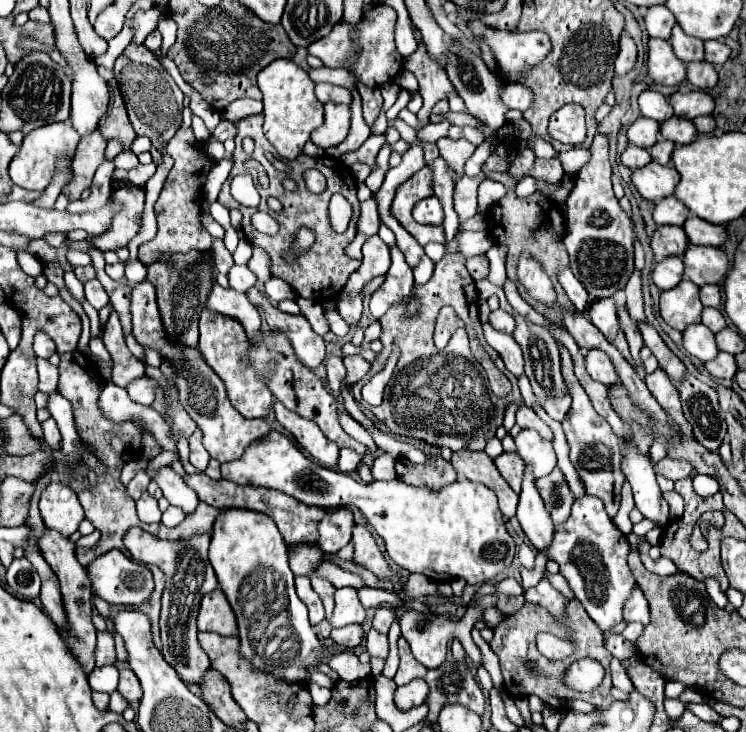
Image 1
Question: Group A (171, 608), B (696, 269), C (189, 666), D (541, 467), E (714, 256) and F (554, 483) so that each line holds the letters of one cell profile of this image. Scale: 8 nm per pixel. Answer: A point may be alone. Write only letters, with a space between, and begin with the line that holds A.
A C
B E
D
F

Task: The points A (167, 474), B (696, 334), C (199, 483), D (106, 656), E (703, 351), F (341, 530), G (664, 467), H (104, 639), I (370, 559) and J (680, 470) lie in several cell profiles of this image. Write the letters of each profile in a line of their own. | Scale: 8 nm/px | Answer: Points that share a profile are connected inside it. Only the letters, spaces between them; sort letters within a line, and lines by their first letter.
A
B E
C
D H
F
G J
I

